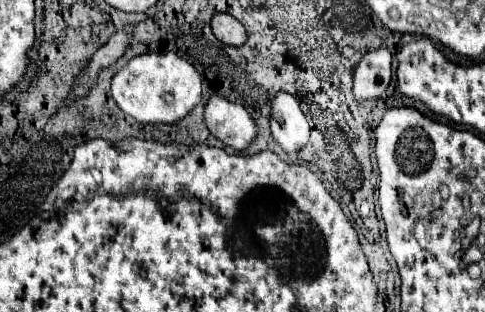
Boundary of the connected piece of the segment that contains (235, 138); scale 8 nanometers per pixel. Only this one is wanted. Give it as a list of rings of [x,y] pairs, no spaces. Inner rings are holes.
[[[210,95],[204,107],[204,121],[216,139],[236,151],[244,151],[258,131],[254,119],[242,105],[230,103],[218,95]]]

